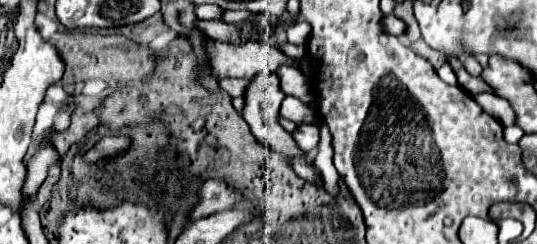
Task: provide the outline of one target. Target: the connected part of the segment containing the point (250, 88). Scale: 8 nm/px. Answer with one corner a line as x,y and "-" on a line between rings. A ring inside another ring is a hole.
258,73
254,75
252,79
248,79
248,85
246,85
246,91
244,91
244,109
242,109
242,117
244,121
250,125
252,133
262,141
266,143
268,147
272,147
276,153
284,155
290,163
290,167
296,171
298,177
310,181
314,187
322,187
320,185
320,173
316,169
316,165
306,157
306,153
296,145
294,137
278,123
278,109
280,109
280,103
284,99
284,93
280,89
280,79
276,73

